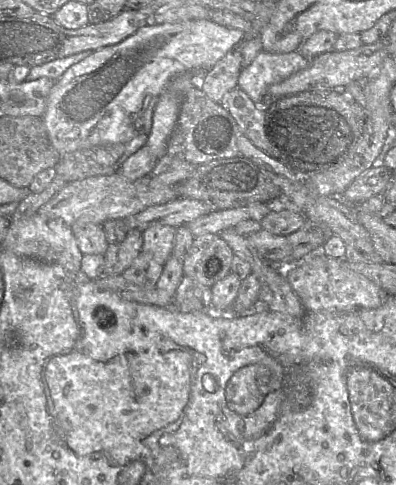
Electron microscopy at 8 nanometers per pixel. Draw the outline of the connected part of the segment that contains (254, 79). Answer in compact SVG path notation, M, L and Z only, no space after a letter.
M261 50L250 65L241 69L237 87L264 109L269 87L308 67L310 59L299 51L269 53Z

